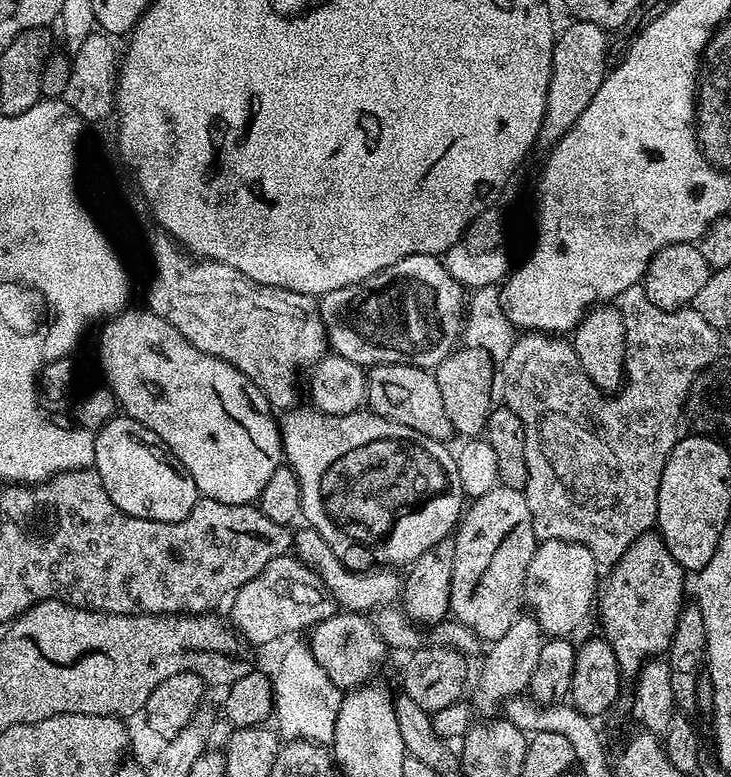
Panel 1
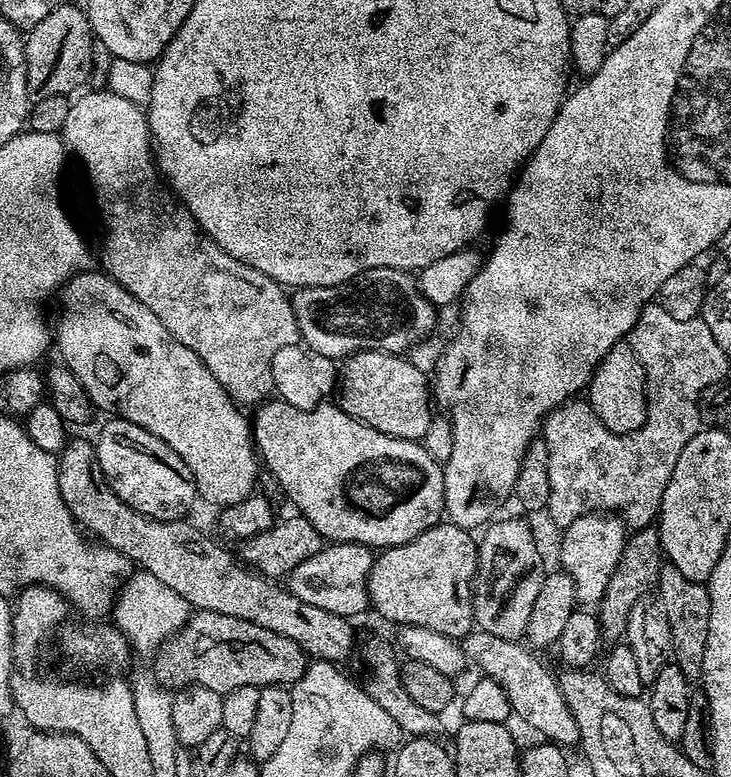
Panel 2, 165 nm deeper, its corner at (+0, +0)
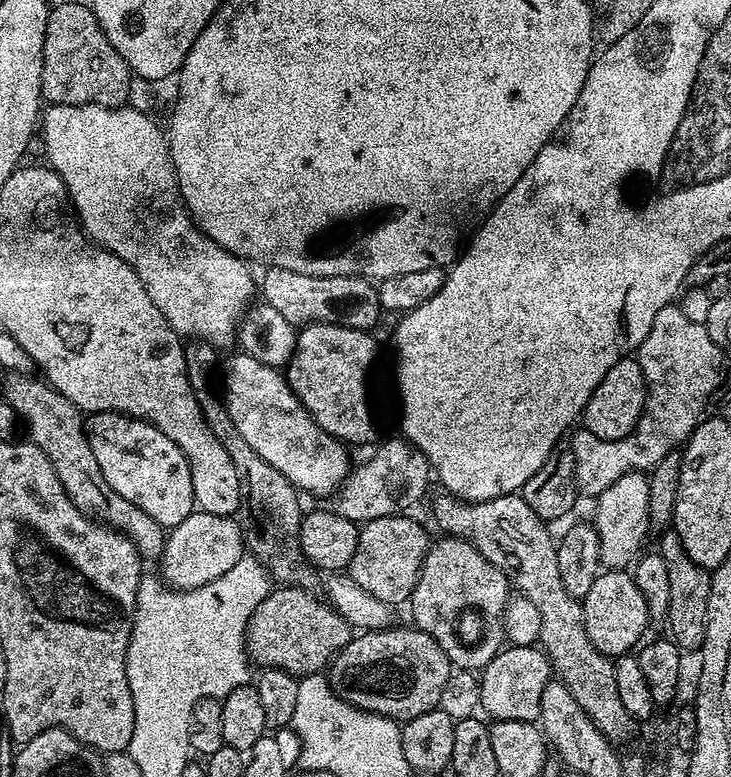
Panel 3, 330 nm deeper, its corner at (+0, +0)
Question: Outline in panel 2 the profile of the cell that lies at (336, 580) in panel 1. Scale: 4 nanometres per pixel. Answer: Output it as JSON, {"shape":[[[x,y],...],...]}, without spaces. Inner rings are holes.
{"shape":[[[441,522],[426,529],[409,544],[399,544],[385,548],[372,561],[368,579],[368,599],[373,609],[377,608],[396,626],[412,625],[428,627],[438,634],[453,638],[463,638],[474,628],[474,581],[476,579],[476,558],[478,544],[473,533],[467,528],[459,528],[451,522]]]}

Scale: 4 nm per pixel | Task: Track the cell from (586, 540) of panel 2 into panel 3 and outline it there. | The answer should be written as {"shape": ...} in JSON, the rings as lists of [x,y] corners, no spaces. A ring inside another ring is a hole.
{"shape":[[[637,471],[628,472],[614,482],[595,501],[594,527],[600,539],[599,563],[608,570],[624,570],[641,555],[644,535],[650,532],[648,520],[649,477]]]}

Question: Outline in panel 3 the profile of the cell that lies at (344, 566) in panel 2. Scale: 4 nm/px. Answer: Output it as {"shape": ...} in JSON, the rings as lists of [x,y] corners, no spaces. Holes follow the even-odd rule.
{"shape":[[[393,514],[374,518],[367,521],[360,528],[360,541],[358,550],[354,552],[354,558],[346,572],[354,582],[380,600],[381,605],[394,606],[411,601],[412,591],[420,581],[420,567],[430,547],[430,539],[424,533],[424,528],[416,520],[408,516]]]}

